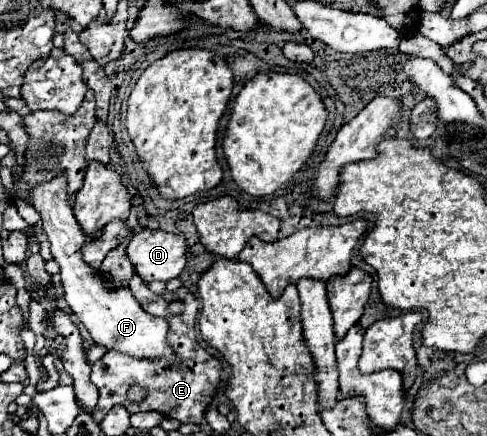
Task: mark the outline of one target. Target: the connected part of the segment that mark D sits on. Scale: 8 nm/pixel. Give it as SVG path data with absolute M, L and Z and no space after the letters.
M162 229L138 231L128 247L128 259L144 283L170 281L178 277L186 265L186 239Z

